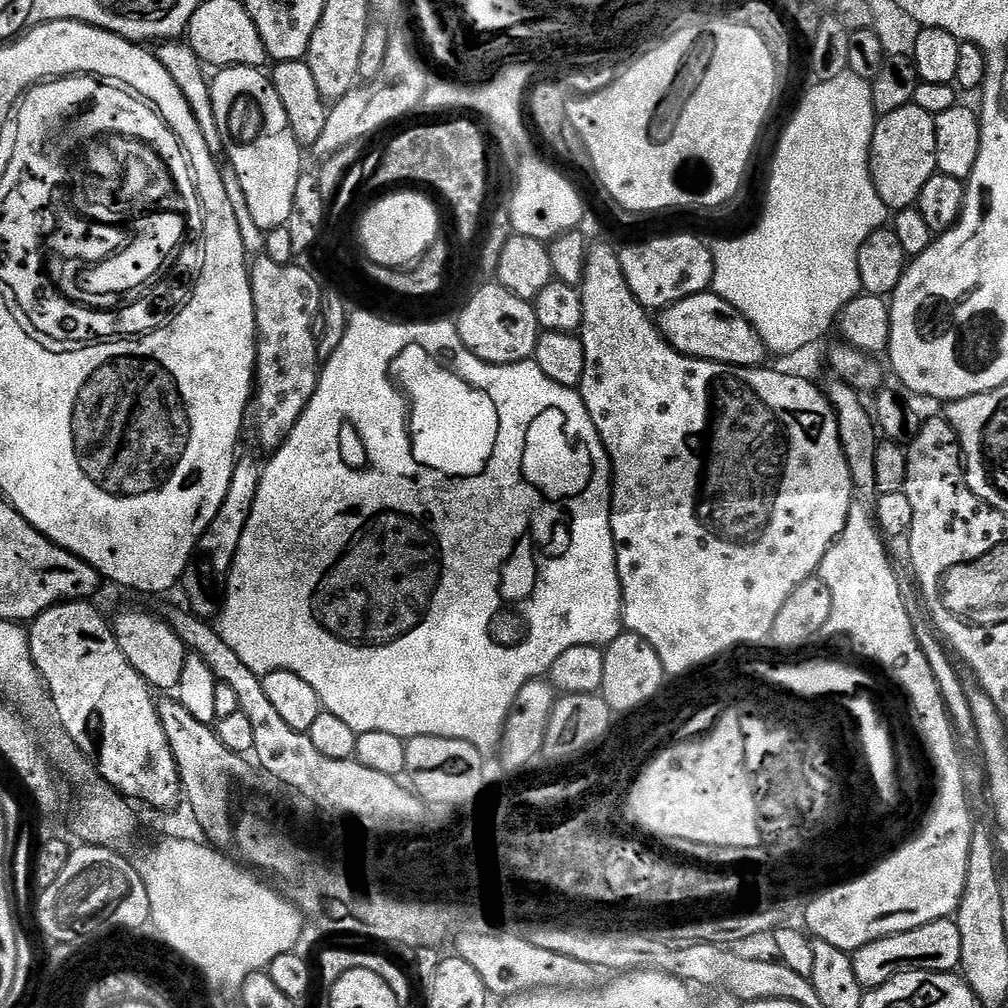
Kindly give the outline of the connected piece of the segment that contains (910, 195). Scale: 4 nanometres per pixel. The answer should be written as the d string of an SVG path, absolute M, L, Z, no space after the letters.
M910 103L877 119L872 135L872 180L889 210L908 208L917 203L924 187L938 172L936 117Z

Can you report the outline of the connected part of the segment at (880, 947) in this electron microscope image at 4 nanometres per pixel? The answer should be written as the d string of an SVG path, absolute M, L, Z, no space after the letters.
M955 919L935 920L921 928L887 936L862 946L851 957L858 982L865 989L881 988L904 972L950 972L961 967L963 958L962 934Z

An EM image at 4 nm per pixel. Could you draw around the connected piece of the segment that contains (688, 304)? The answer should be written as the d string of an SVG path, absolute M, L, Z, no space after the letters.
M711 290L663 309L658 316L658 327L674 348L695 360L734 364L738 368L754 368L765 363L764 337L738 309Z

